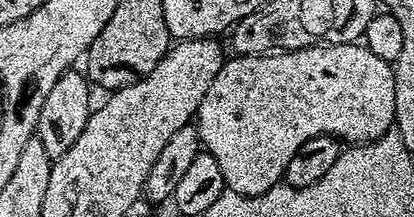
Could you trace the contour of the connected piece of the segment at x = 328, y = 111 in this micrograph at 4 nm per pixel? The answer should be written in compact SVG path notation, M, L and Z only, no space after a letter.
M312 43L305 49L287 52L274 51L257 57L235 55L224 60L221 71L217 71L213 83L209 83L209 91L205 91L205 99L201 99L201 107L195 112L193 118L193 124L199 130L200 146L206 153L213 155L213 159L217 159L217 167L221 167L224 186L230 192L240 193L246 197L256 197L269 191L269 187L280 184L284 180L289 159L297 154L297 149L306 140L313 139L314 136L327 136L327 121L387 121L391 126L394 126L394 71L392 62L377 59L377 55L373 55L373 51L369 51L366 44L363 43L341 45Z

